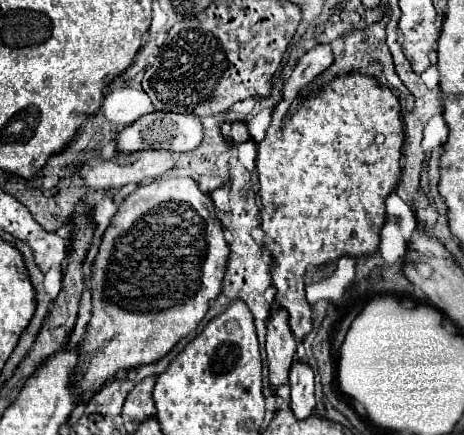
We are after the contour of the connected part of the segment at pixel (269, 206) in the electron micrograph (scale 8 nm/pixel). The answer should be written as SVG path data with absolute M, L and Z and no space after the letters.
M343 75L339 79L335 79L333 83L329 83L323 89L323 95L313 97L311 101L305 101L303 107L285 123L283 121L285 115L273 115L271 125L267 129L267 135L261 143L257 143L257 175L259 175L259 197L263 203L263 211L261 211L261 229L265 231L265 247L271 251L275 263L273 263L273 285L277 289L275 295L275 305L281 305L283 309L289 311L289 325L293 329L293 335L297 339L305 337L311 329L313 329L313 315L311 315L311 305L305 299L305 271L309 265L323 265L329 261L335 261L339 257L361 257L361 255L373 255L379 247L379 231L385 223L385 199L397 189L399 185L399 177L401 177L401 157L403 157L403 119L401 119L401 103L395 97L395 93L381 85L377 79L369 77L369 75Z

